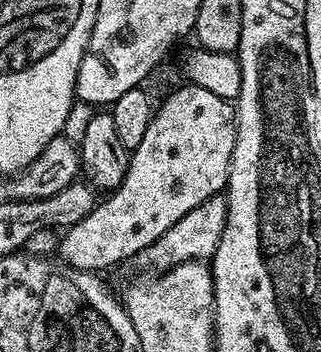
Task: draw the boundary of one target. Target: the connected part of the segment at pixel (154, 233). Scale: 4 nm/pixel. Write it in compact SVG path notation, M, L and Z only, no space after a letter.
M186 83L183 86L183 89L176 90L163 105L157 106L154 117L148 123L148 132L144 134L144 139L140 142L140 147L133 149L130 154L130 166L126 172L126 177L120 183L120 187L107 196L110 197L107 201L99 200L95 204L94 210L84 220L70 226L61 234L62 242L58 245L59 254L57 256L67 265L97 274L101 271L100 269L110 269L113 265L128 260L129 257L137 258L152 243L156 243L156 239L160 239L160 235L164 235L164 231L168 231L168 227L172 227L172 223L176 223L178 219L184 219L184 215L188 215L188 211L192 211L192 207L200 207L200 203L204 203L204 199L219 196L225 190L226 181L230 178L230 160L232 159L232 151L236 143L236 131L238 130L238 115L235 106L229 101L220 99L220 95L212 95L212 91L204 91L204 87L199 85Z

